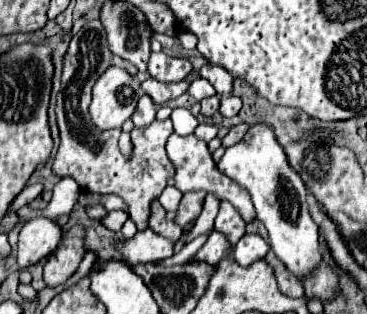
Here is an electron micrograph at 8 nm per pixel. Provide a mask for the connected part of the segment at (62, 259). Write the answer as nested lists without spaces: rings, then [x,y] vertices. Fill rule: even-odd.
[[[73,225],[63,235],[55,253],[43,265],[43,279],[49,287],[63,285],[79,267],[85,255],[85,227]]]

